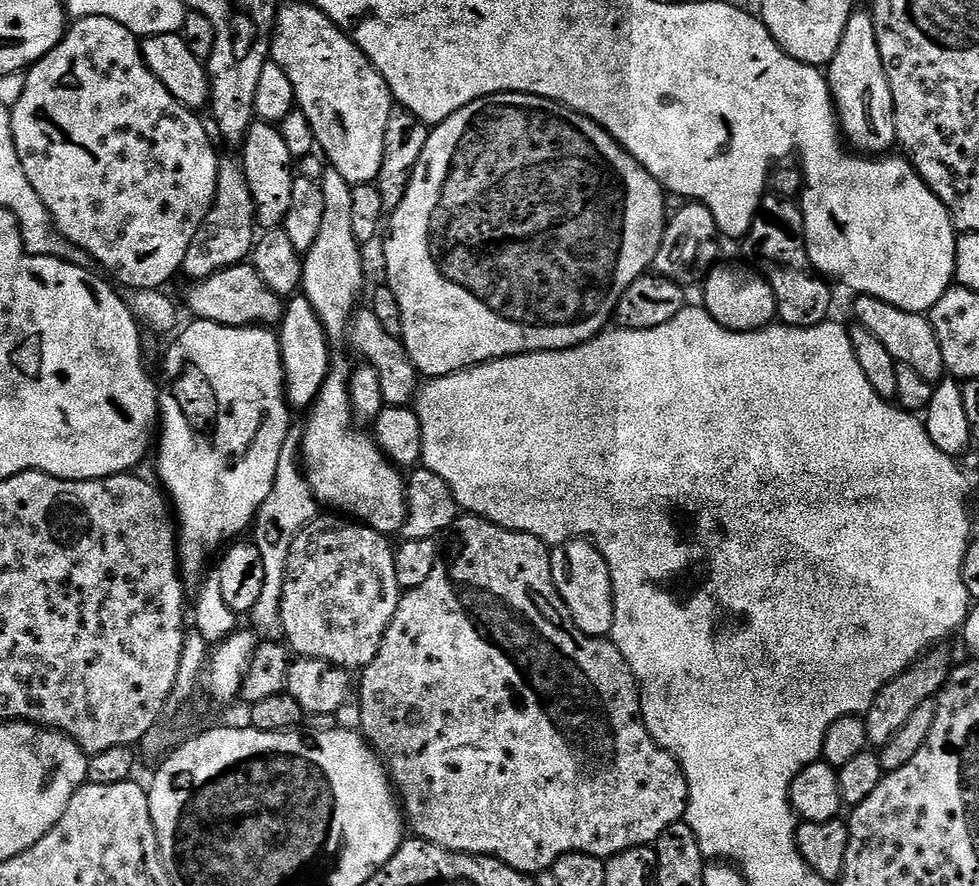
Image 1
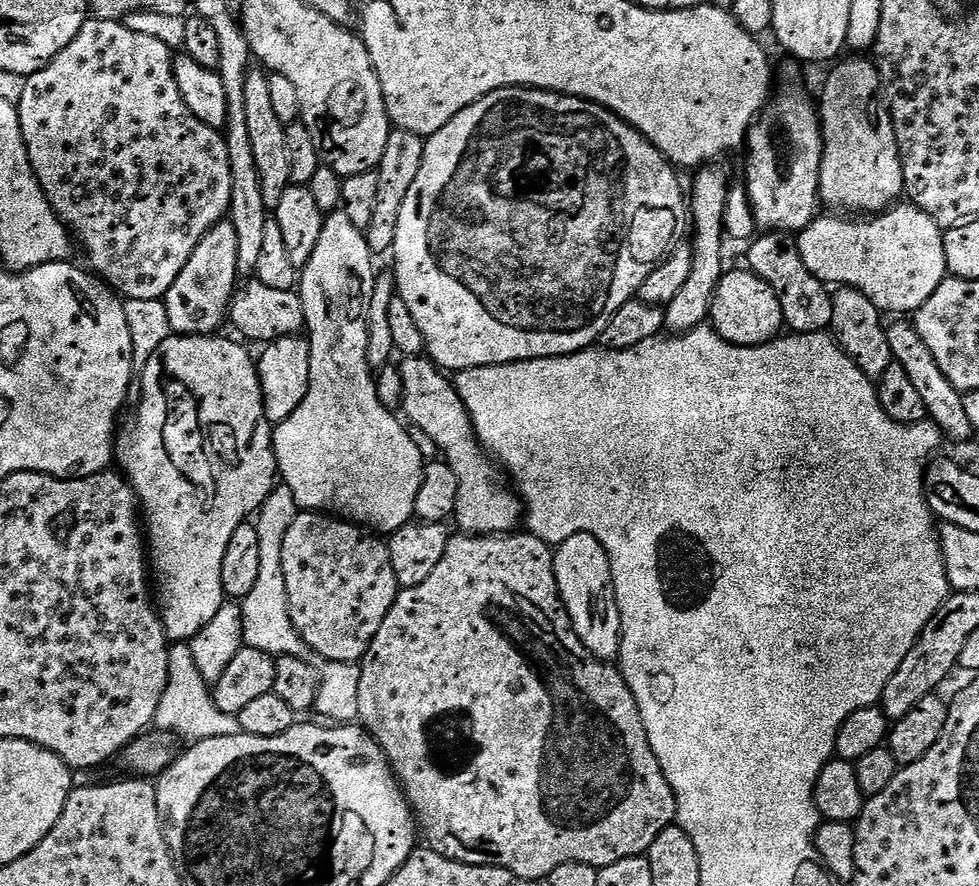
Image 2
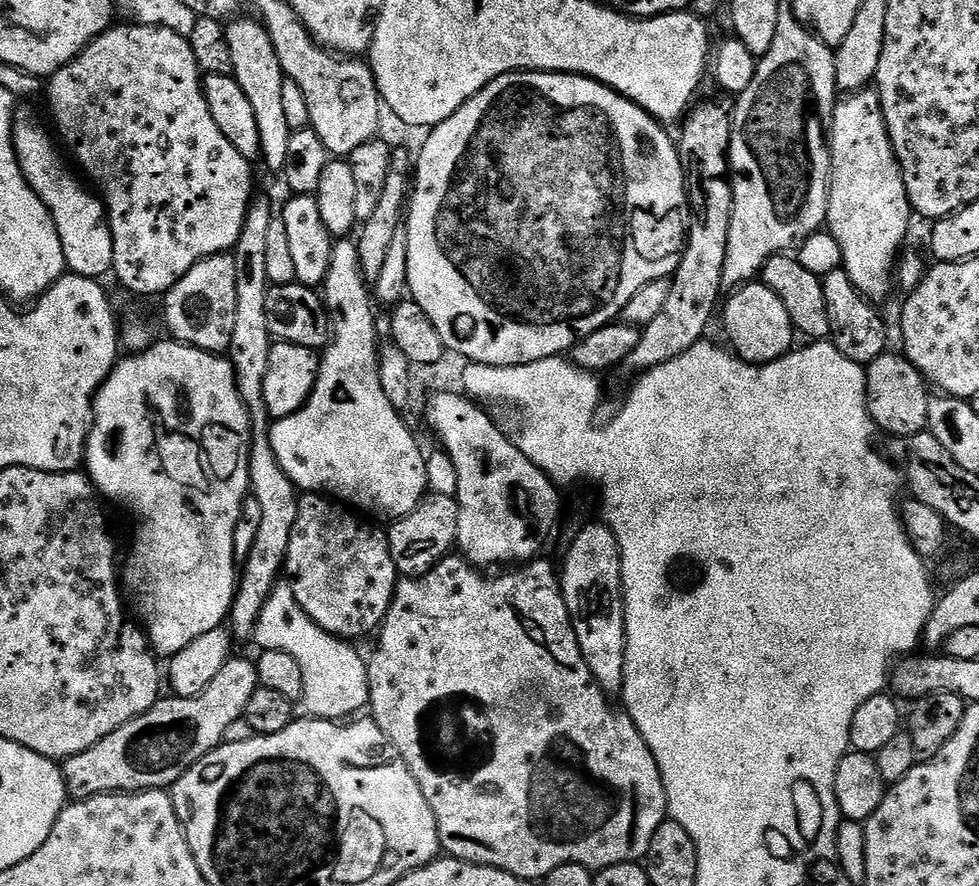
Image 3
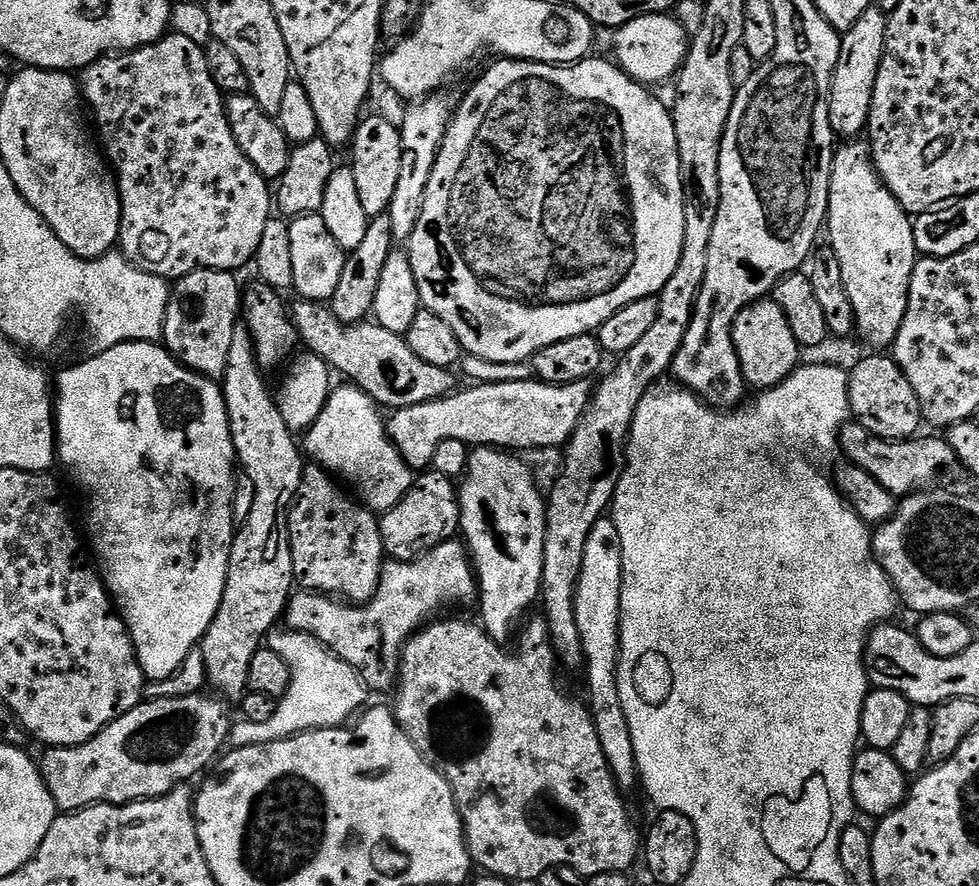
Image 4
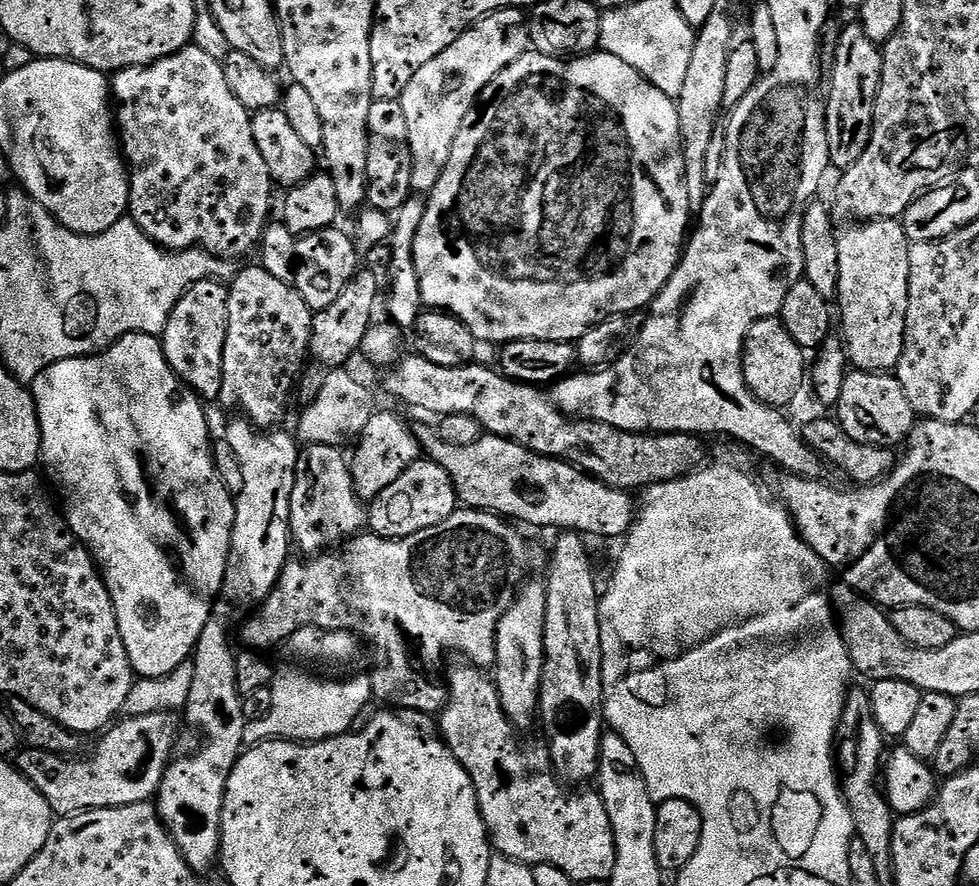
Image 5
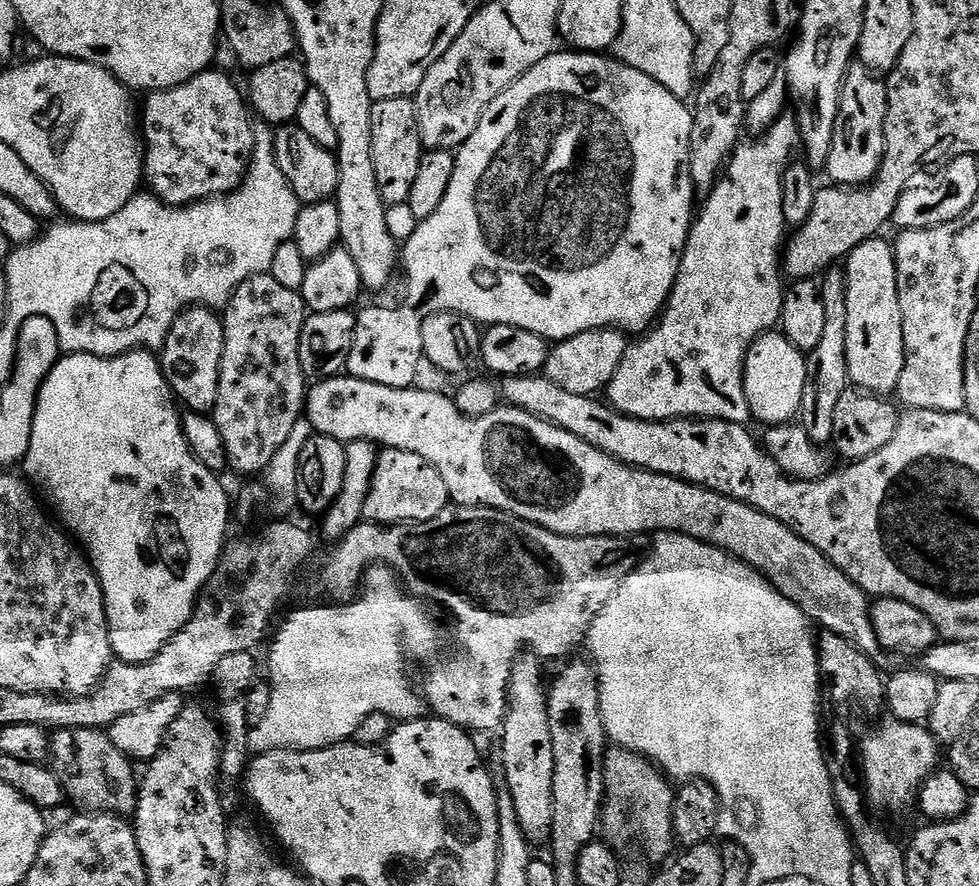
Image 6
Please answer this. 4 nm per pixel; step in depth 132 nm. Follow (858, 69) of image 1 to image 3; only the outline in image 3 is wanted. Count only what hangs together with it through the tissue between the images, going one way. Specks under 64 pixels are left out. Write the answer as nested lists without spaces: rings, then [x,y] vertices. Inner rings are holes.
[[[865,90],[863,92],[853,92],[845,95],[832,110],[832,119],[830,121],[830,151],[832,153],[832,174],[828,185],[828,218],[826,221],[826,231],[834,242],[838,242],[838,250],[842,267],[846,274],[850,274],[850,282],[860,292],[865,300],[881,302],[888,296],[892,284],[894,288],[894,273],[898,267],[898,257],[901,255],[900,247],[904,244],[904,239],[908,236],[908,223],[914,220],[912,203],[908,201],[904,179],[900,173],[900,164],[896,161],[896,155],[892,149],[892,143],[888,137],[888,127],[884,121],[884,115],[880,109],[880,93],[875,90]]]

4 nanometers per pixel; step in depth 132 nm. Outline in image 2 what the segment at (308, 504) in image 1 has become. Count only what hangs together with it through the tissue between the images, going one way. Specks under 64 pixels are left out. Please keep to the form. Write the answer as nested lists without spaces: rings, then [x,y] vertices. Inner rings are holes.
[[[278,486],[268,495],[266,502],[254,517],[258,530],[258,550],[262,554],[262,566],[254,587],[242,601],[244,643],[254,650],[266,650],[274,657],[293,656],[312,662],[317,659],[316,652],[300,637],[290,618],[286,598],[286,574],[282,574],[282,542],[286,542],[286,530],[294,526],[297,511],[294,494],[288,488]]]

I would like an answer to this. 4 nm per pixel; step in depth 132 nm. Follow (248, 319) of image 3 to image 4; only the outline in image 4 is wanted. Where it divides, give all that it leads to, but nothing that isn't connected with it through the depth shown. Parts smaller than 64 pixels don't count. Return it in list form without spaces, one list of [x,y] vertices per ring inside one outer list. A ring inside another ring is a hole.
[[[238,326],[234,330],[234,342],[230,342],[230,358],[226,358],[222,387],[239,467],[243,475],[254,482],[254,510],[250,510],[250,518],[239,525],[232,537],[226,590],[218,614],[214,614],[214,622],[210,622],[198,645],[206,662],[208,684],[232,702],[244,699],[250,662],[267,641],[268,633],[277,627],[276,619],[285,615],[294,592],[288,511],[296,501],[296,491],[306,467],[301,445],[279,413],[277,397],[273,389],[268,389],[263,375],[256,361],[251,334],[247,327]]]

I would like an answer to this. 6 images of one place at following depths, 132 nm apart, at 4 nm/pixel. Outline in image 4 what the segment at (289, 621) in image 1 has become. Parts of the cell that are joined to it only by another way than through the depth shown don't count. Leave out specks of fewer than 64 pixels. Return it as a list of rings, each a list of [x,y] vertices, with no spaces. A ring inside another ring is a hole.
[[[315,462],[305,467],[296,501],[288,511],[292,574],[301,589],[343,598],[354,604],[366,604],[378,590],[386,563],[380,521],[377,513],[365,508],[339,486],[328,469]]]

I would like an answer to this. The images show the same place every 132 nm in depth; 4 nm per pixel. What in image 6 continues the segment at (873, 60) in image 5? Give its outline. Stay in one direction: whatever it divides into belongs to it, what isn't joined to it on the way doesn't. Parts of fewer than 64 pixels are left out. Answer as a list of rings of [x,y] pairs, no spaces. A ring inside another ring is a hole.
[[[856,62],[844,75],[844,85],[840,88],[838,118],[834,122],[834,142],[830,142],[830,154],[826,173],[833,185],[863,186],[876,179],[880,163],[884,157],[884,123],[888,109],[888,85],[877,73],[868,71],[863,64]]]

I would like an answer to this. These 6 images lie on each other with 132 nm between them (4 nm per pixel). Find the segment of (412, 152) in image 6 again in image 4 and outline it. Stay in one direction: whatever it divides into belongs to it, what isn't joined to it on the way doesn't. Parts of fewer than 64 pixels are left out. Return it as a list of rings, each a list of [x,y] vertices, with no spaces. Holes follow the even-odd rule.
[[[367,116],[361,119],[360,125],[352,135],[350,167],[354,174],[359,201],[371,218],[387,213],[394,198],[394,190],[398,190],[398,173],[402,170],[402,138],[397,121],[387,120],[384,116]]]

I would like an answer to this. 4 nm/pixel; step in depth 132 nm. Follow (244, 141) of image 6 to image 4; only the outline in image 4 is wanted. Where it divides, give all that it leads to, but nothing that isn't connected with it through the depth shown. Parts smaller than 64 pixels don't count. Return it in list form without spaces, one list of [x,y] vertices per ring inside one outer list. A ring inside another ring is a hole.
[[[165,34],[160,40],[154,41],[152,44],[146,45],[144,48],[136,48],[132,52],[122,52],[110,56],[104,56],[100,60],[96,60],[89,68],[83,69],[82,75],[79,77],[78,83],[82,89],[82,100],[85,105],[92,107],[92,116],[96,119],[96,128],[100,131],[99,143],[102,145],[103,151],[106,153],[107,159],[110,161],[111,167],[114,169],[117,184],[120,185],[120,201],[122,202],[122,218],[120,219],[120,239],[118,241],[119,251],[126,259],[136,268],[141,268],[144,272],[149,272],[155,276],[162,276],[169,282],[181,280],[184,276],[189,276],[192,272],[197,272],[200,268],[209,268],[210,270],[218,270],[219,272],[235,273],[236,268],[240,268],[243,264],[251,265],[256,258],[258,250],[258,242],[262,242],[262,230],[266,230],[266,222],[273,219],[274,208],[272,199],[272,190],[269,181],[264,176],[258,174],[258,170],[246,158],[245,154],[238,148],[238,144],[234,141],[233,131],[230,130],[230,124],[227,114],[225,114],[226,100],[222,95],[219,86],[214,82],[214,78],[210,78],[210,70],[206,66],[206,58],[204,57],[204,48],[196,45],[186,37],[177,34]]]

